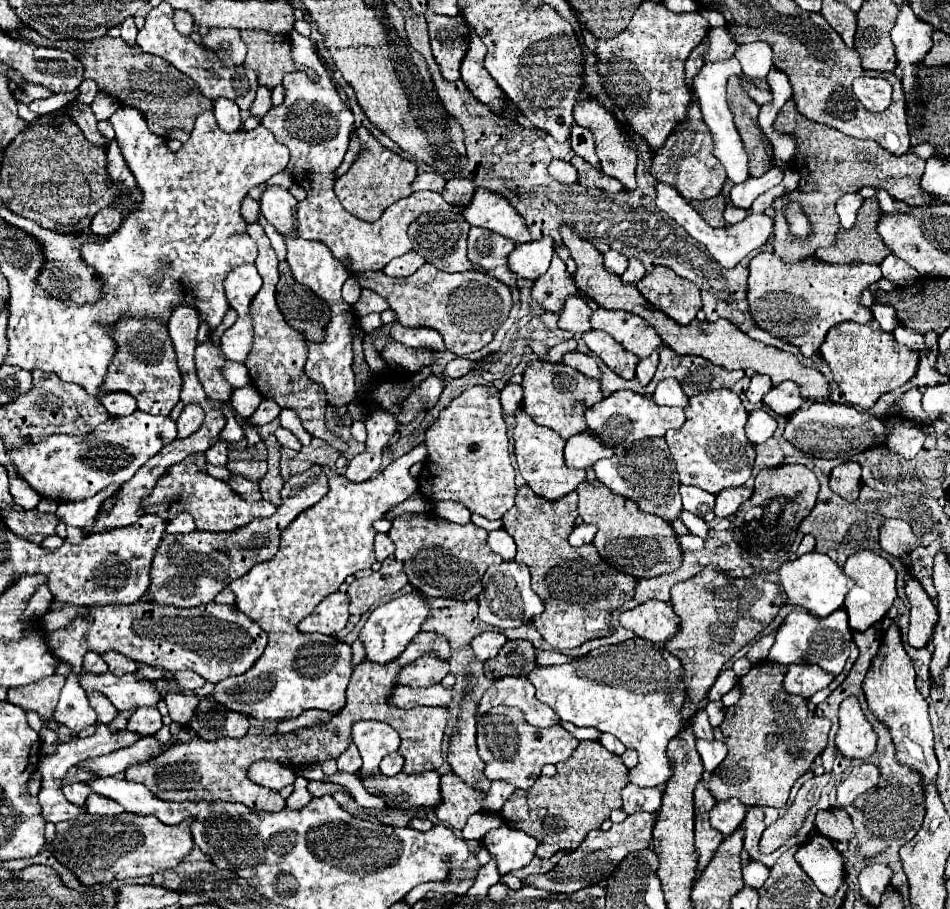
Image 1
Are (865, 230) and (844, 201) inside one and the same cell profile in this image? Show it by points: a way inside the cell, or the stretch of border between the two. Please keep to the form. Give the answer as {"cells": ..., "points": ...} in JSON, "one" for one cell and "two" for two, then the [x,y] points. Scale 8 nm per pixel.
{"cells":"two","points":[[840,227],[843,227],[844,229],[849,229],[855,225],[859,208],[863,205],[864,199]]}

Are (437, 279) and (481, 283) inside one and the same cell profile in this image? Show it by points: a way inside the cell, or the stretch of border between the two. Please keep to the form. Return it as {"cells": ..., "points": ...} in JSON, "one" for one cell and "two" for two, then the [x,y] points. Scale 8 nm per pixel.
{"cells":"one","points":[[479,277]]}

